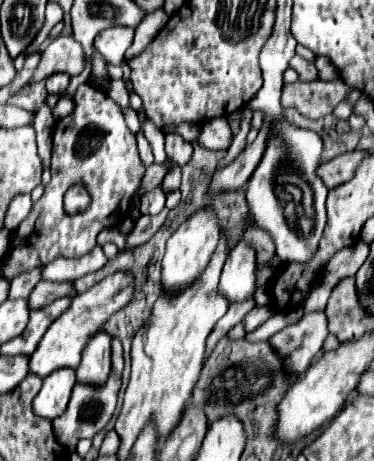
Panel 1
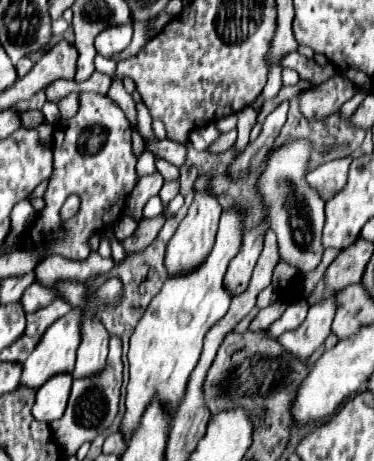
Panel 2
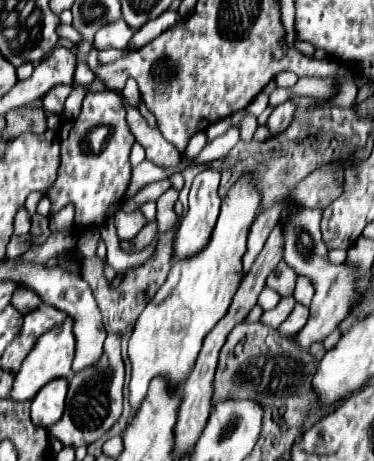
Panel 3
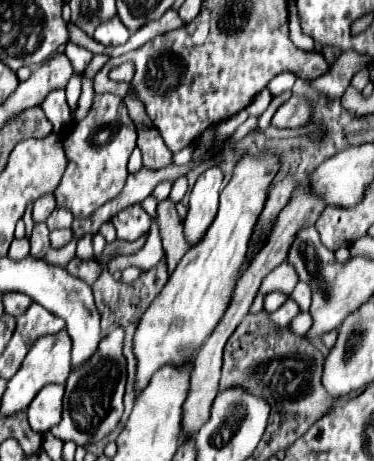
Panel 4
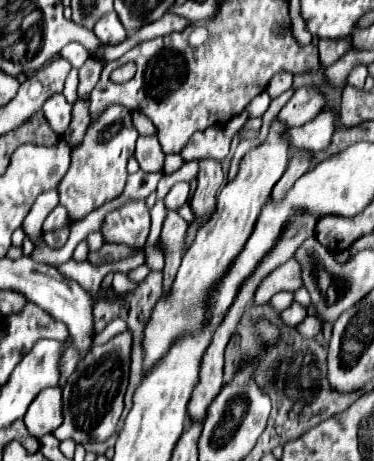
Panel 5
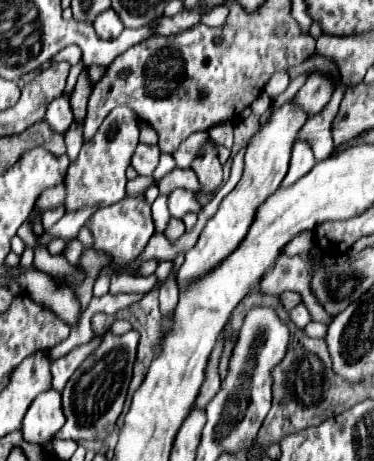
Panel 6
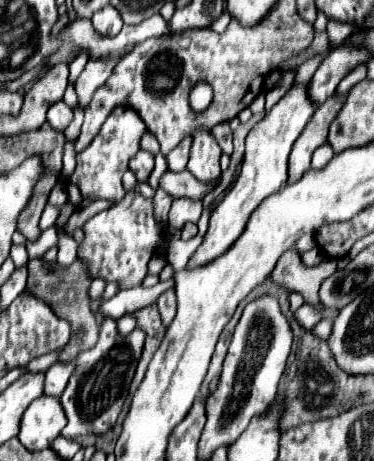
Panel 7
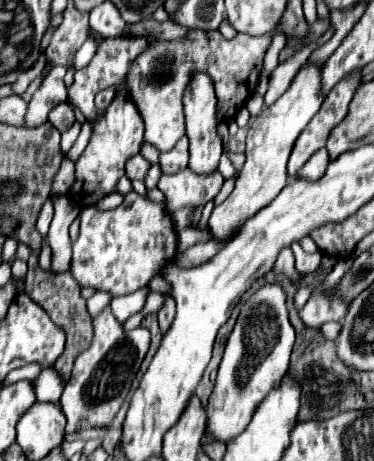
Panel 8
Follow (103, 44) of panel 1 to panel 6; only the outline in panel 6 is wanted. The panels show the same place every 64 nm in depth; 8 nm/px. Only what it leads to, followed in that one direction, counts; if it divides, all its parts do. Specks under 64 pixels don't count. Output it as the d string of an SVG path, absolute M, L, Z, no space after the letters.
M110 8L106 12L102 12L96 20L94 20L94 30L96 34L102 38L102 40L112 40L112 38L118 38L120 32L124 30L120 18L116 16L116 12Z

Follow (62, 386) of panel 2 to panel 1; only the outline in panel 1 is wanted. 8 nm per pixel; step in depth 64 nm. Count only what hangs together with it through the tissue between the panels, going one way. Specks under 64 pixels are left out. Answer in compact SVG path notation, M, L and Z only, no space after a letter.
M60 368L52 372L52 376L46 376L42 390L34 398L34 412L50 420L60 416L66 410L74 384L76 384L74 368Z

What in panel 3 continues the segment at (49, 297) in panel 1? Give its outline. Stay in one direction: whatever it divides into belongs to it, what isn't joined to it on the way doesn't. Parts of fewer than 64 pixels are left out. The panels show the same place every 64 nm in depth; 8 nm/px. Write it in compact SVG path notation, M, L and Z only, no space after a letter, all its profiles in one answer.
M20 288L20 290L16 290L16 296L12 298L12 306L18 308L22 314L28 314L28 312L34 310L36 306L40 306L40 302L42 302L42 298L40 298L36 292L32 292L30 288Z

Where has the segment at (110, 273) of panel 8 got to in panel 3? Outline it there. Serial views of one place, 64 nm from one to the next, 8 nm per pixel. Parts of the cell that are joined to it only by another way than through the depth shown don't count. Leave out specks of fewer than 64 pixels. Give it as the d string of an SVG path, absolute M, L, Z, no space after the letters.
M118 210L114 214L114 222L116 222L116 228L118 228L118 238L120 240L132 240L142 230L142 226L146 224L146 218L142 216L142 212L126 214L126 212Z

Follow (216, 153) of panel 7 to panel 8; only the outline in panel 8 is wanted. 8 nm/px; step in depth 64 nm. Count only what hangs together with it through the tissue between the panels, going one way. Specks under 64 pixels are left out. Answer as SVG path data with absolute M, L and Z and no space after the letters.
M196 72L192 76L192 82L188 84L188 90L184 92L184 114L186 114L186 134L190 138L190 164L188 168L198 176L208 176L218 170L218 160L222 156L222 140L216 132L218 120L216 120L216 96L214 86L208 74Z

